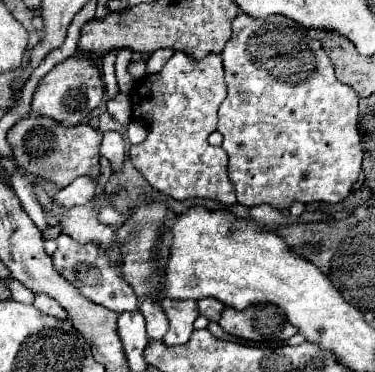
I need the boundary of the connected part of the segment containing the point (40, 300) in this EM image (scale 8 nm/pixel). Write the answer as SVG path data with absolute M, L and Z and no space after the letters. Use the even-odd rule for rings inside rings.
M33 293L33 305L43 311L43 313L49 313L51 317L57 317L57 319L65 319L67 317L67 311L49 295L43 295L43 293Z

